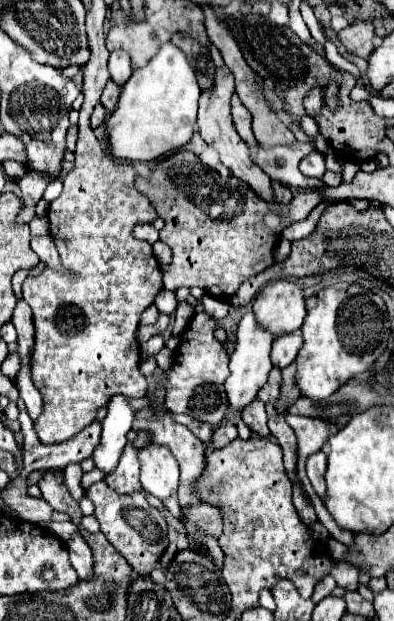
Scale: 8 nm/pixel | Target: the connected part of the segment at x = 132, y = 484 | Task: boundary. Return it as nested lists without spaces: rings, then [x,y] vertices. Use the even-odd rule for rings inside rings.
[[[126,445],[120,463],[114,473],[104,477],[106,485],[116,493],[134,493],[140,491],[140,463],[138,463],[138,449]]]

